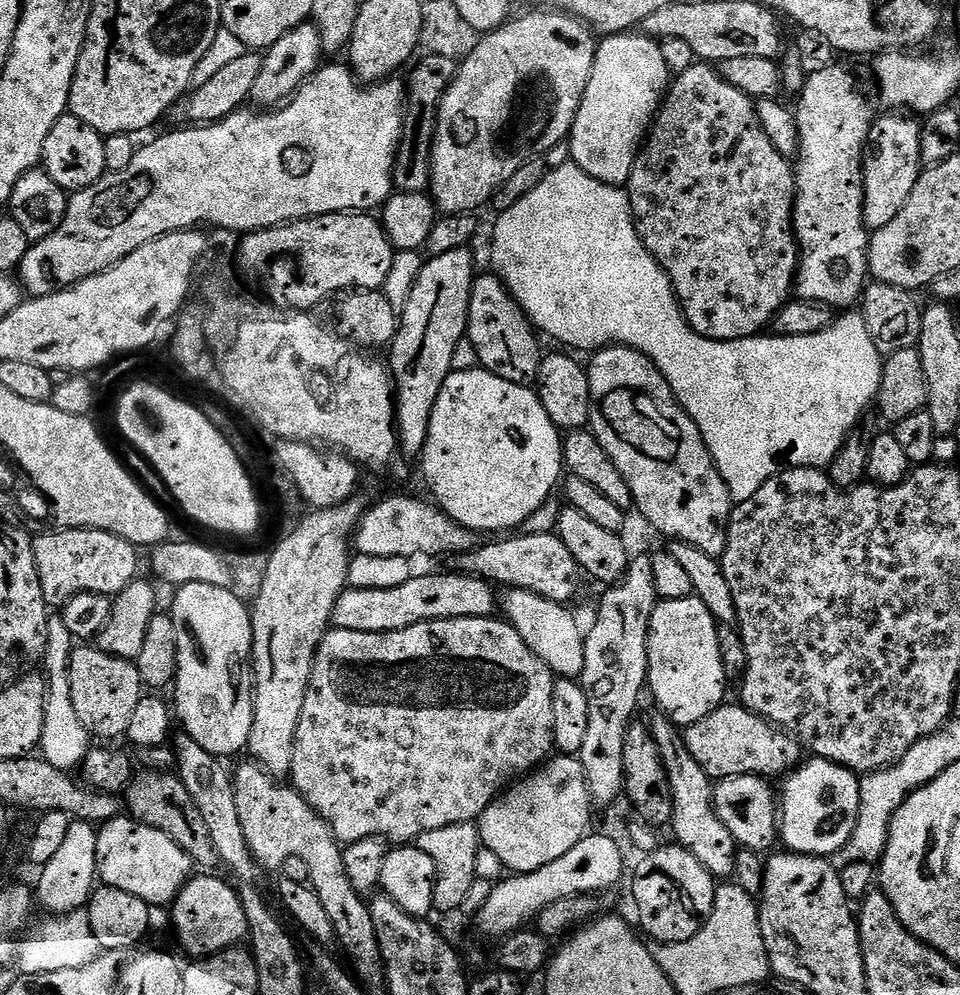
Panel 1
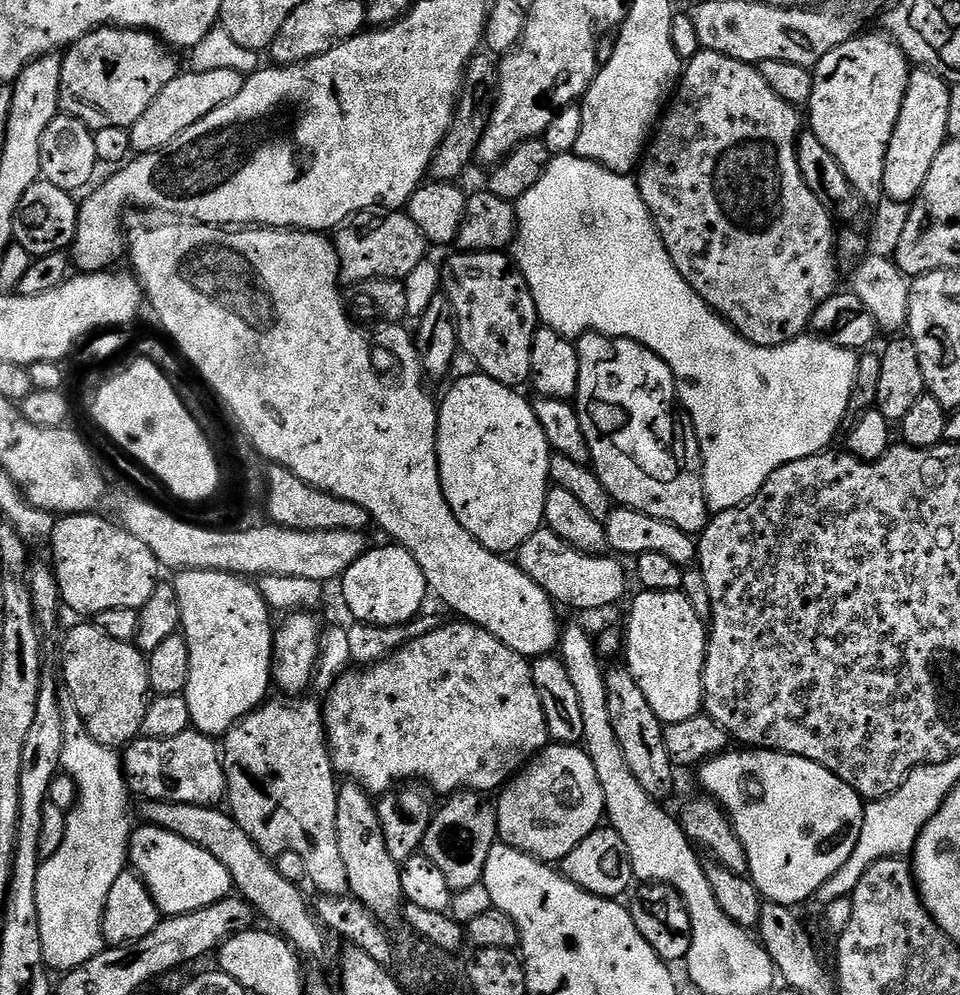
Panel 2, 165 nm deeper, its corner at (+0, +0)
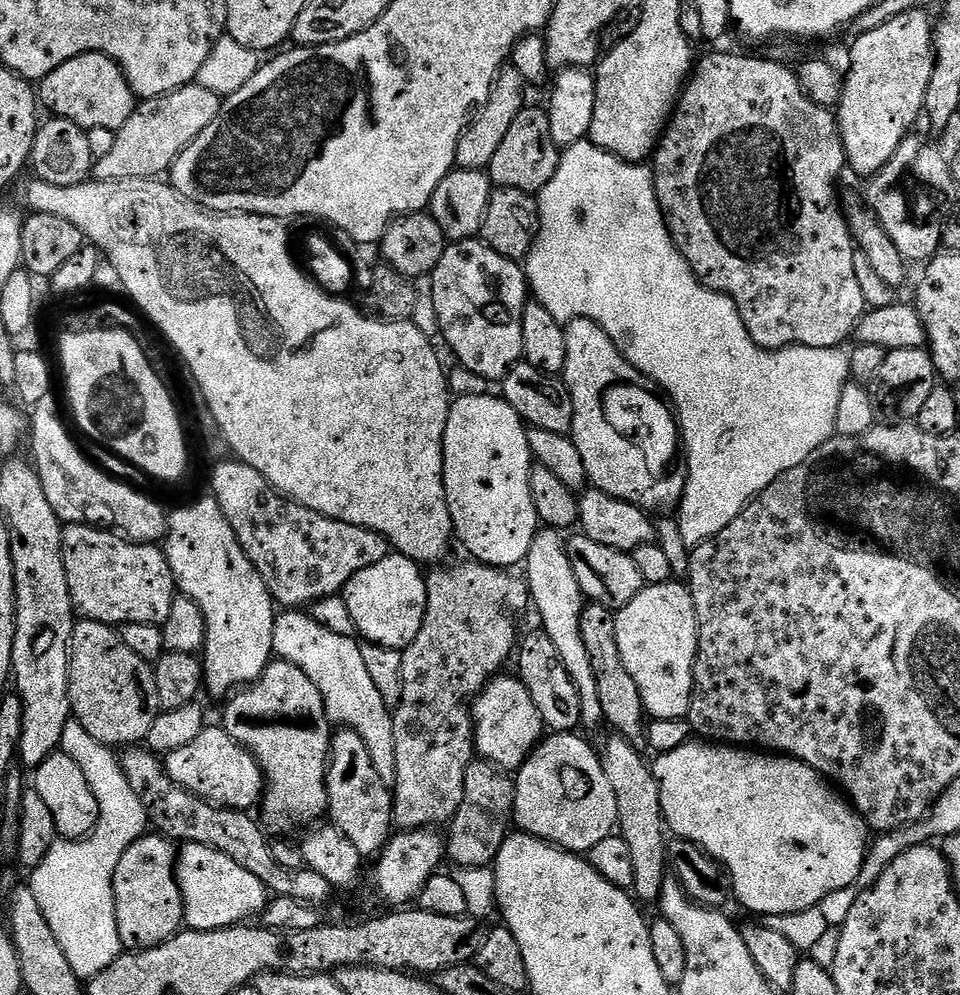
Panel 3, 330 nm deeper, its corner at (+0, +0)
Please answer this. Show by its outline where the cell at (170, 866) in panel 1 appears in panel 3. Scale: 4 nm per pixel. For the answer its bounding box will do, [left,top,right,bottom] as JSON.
[176,843,270,932]

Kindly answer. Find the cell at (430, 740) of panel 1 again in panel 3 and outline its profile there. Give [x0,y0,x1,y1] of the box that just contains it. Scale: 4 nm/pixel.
[471,675,546,770]

